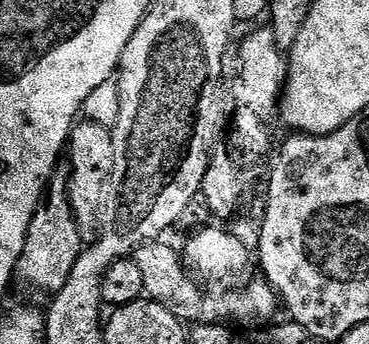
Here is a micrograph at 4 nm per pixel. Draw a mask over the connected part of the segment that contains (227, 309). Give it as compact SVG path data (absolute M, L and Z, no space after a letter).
M152 241L146 243L144 247L140 247L139 250L135 252L133 258L137 269L141 269L141 281L143 282L146 298L155 299L161 305L165 305L165 309L172 311L178 319L184 320L188 324L263 323L266 319L274 317L275 310L280 310L281 300L279 296L275 294L275 290L271 288L271 284L263 277L258 277L259 279L253 280L252 283L245 284L244 287L236 286L234 289L211 289L215 291L202 291L202 289L187 276L188 268L185 266L184 256L180 254L180 252L178 255L169 244L163 242L164 241Z

